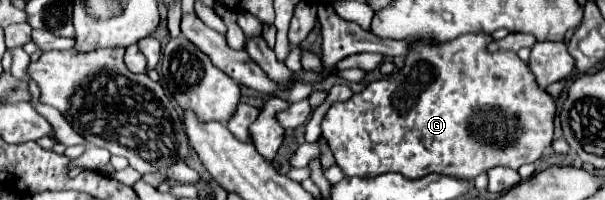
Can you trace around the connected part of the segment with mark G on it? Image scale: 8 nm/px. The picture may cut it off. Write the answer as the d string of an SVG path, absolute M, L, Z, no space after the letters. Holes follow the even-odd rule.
M466 33L444 43L432 39L412 41L412 49L398 73L370 83L364 91L344 103L334 103L322 119L322 135L344 175L376 177L386 171L396 171L408 179L438 173L474 181L480 173L496 165L518 169L526 163L538 161L544 149L552 145L556 103L546 89L536 83L526 61L514 51L500 49L490 53L490 41L492 37L488 33ZM404 105L406 111L400 113L400 107Z

